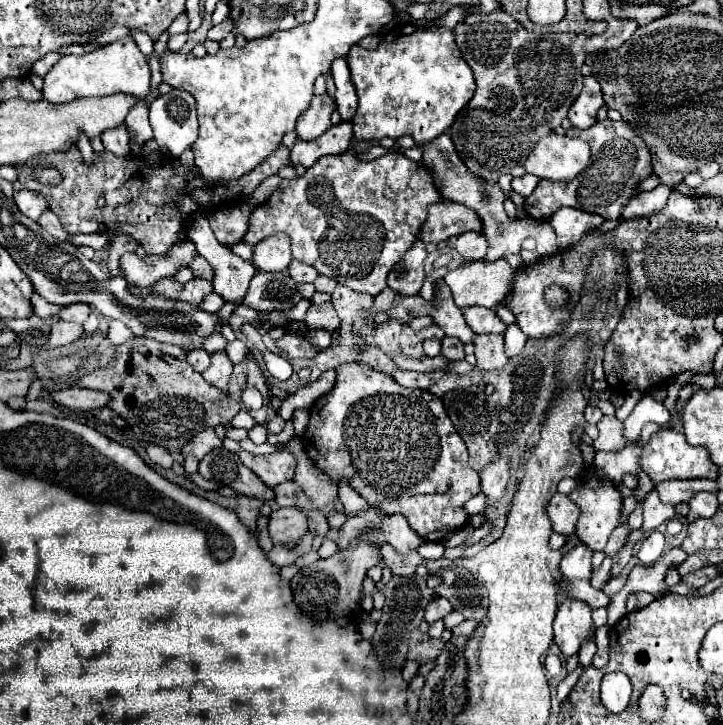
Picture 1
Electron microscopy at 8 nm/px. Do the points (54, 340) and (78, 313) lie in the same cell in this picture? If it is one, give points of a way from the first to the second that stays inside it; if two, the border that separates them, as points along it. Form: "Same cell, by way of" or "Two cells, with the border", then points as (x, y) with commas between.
Two cells, with the border (58, 317), (67, 322), (83, 324)

